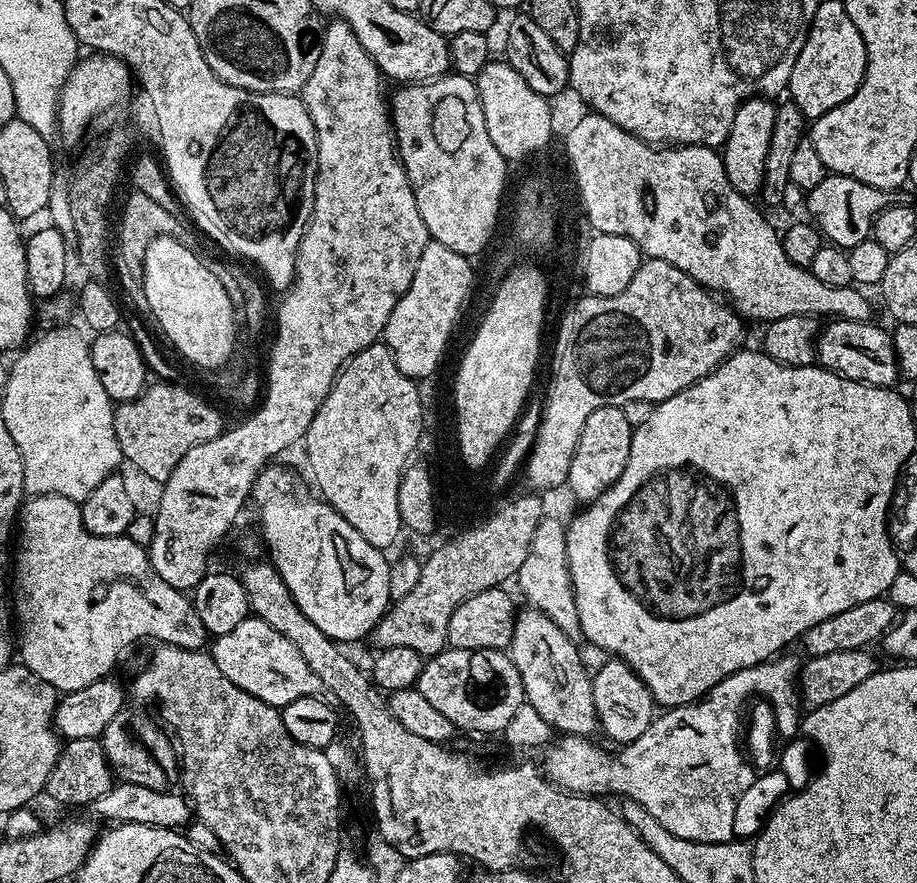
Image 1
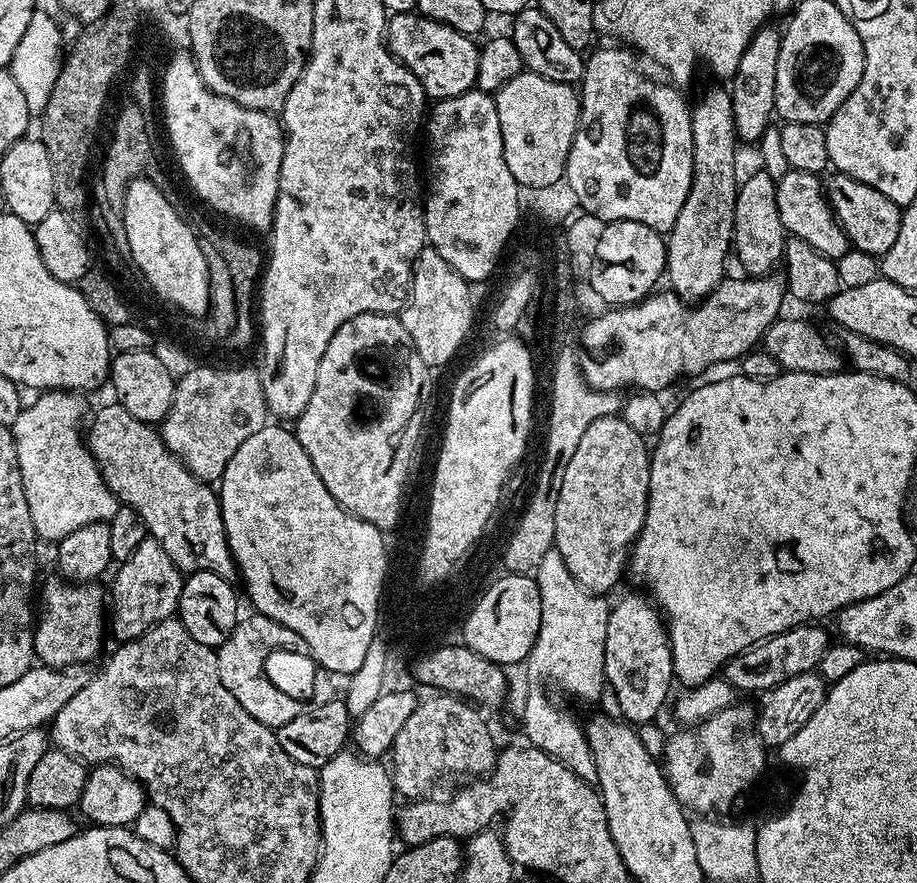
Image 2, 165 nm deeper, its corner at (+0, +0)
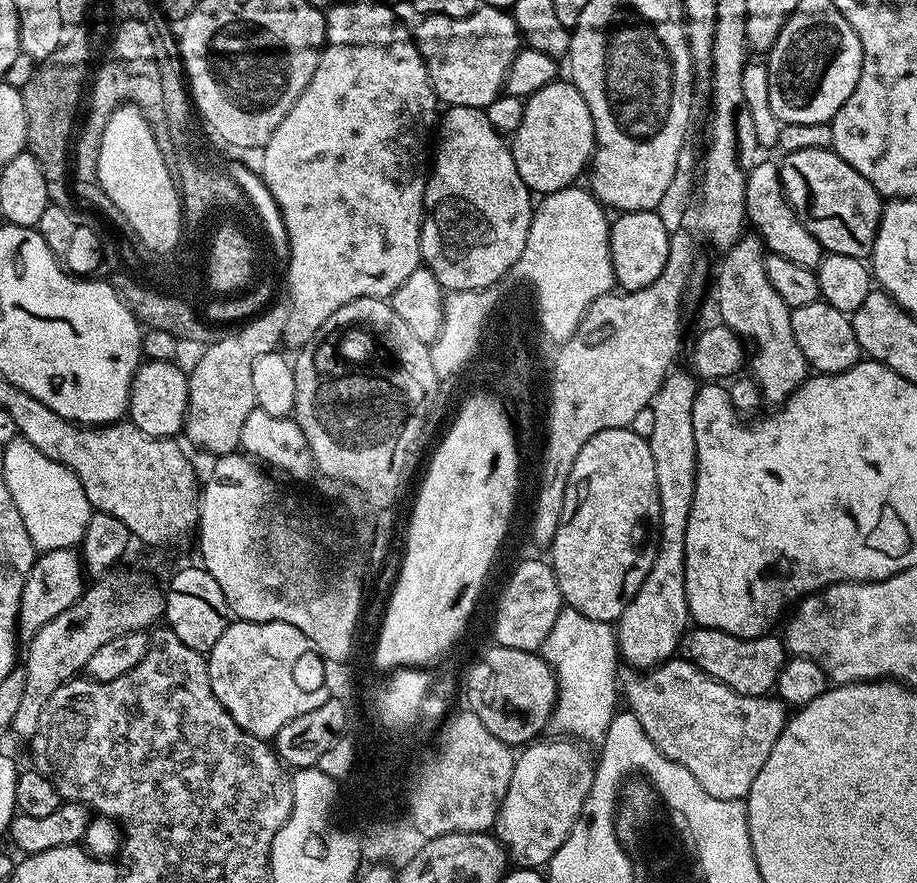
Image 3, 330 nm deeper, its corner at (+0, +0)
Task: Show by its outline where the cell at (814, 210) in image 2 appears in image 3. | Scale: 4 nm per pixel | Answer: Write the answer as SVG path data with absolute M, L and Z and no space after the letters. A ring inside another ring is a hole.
M761 159L748 171L746 182L746 214L747 223L754 227L755 235L759 236L761 244L771 255L790 258L790 262L798 266L806 266L815 270L824 259L824 247L806 230L806 226L796 217L796 212L788 204L784 196L784 187L780 181L780 166L774 159Z

